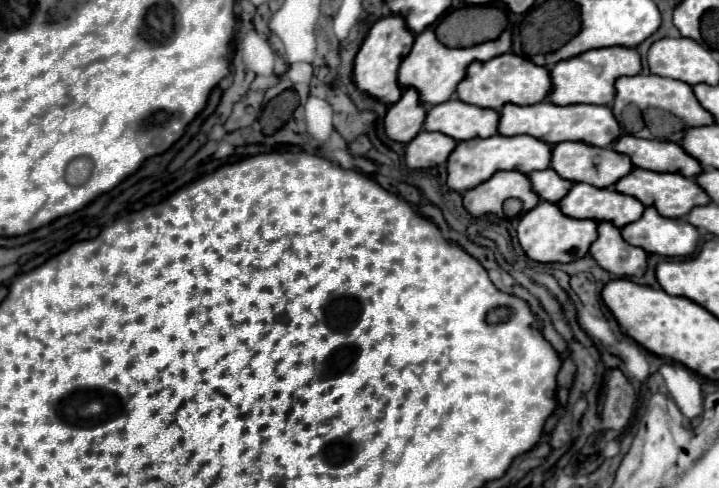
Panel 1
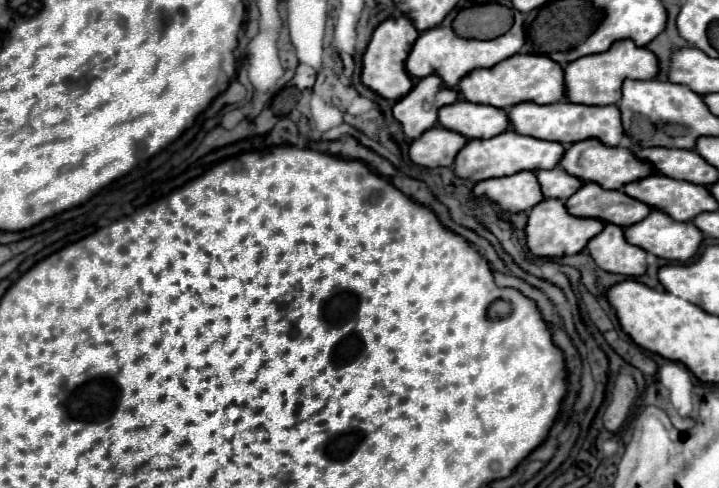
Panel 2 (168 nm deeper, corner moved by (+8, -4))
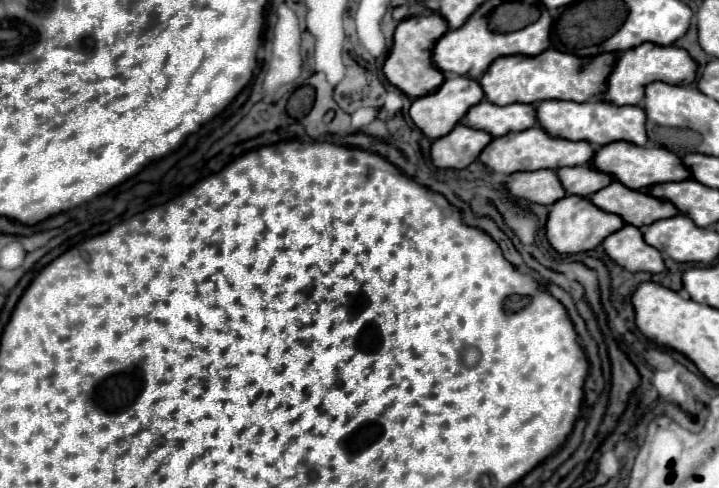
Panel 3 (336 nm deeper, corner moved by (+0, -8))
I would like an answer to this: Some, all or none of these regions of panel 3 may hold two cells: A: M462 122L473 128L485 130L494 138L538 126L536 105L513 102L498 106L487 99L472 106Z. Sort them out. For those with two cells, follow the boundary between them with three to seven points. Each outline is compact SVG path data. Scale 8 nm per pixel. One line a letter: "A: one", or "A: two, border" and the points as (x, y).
A: one

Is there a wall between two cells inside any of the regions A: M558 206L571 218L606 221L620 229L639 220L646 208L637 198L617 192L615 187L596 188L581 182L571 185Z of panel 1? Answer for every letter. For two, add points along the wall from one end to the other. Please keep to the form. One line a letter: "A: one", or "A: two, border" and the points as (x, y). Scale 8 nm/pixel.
A: one

